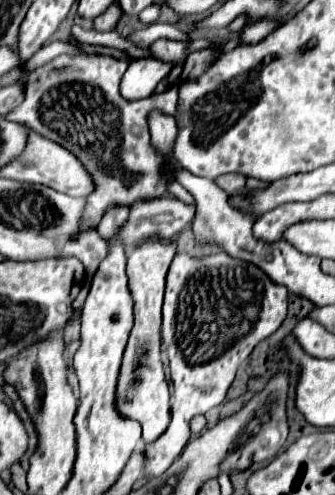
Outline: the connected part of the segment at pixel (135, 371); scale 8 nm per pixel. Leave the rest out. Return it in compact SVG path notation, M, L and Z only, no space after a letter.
M148 240L128 252L126 274L134 302L134 328L124 352L122 372L118 378L118 410L142 424L144 442L156 440L170 422L170 392L160 354L160 320L164 280L172 258L174 244L164 244L158 240Z

